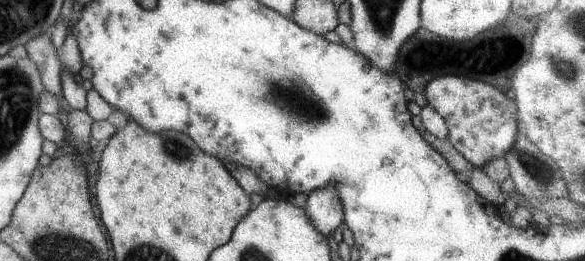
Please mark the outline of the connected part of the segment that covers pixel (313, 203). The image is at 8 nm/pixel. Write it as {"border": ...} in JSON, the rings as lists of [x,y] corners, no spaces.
{"border":[[[335,188],[316,189],[306,197],[305,209],[311,223],[329,237],[344,223],[344,209]]]}

